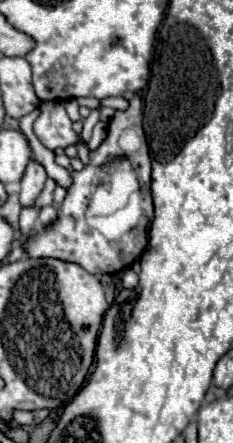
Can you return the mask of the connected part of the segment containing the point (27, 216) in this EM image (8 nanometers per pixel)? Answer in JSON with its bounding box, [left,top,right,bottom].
[20,206,38,234]

